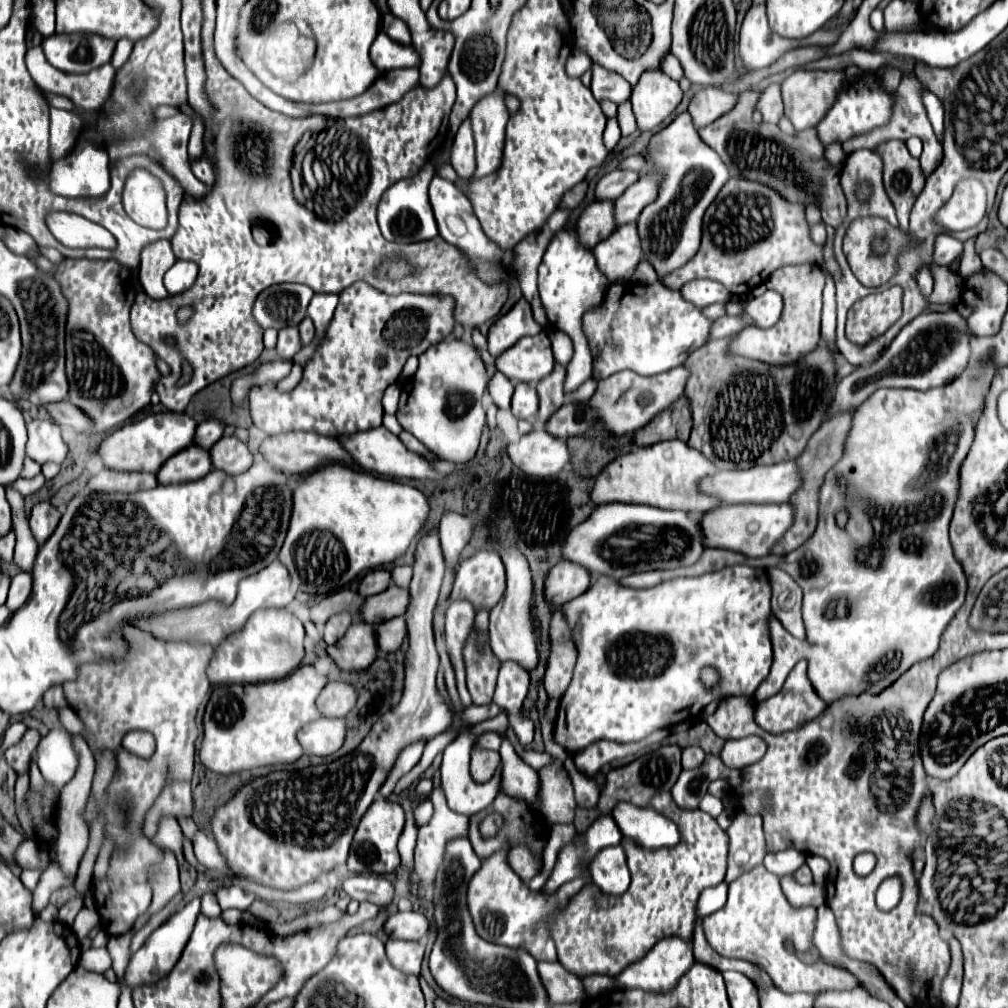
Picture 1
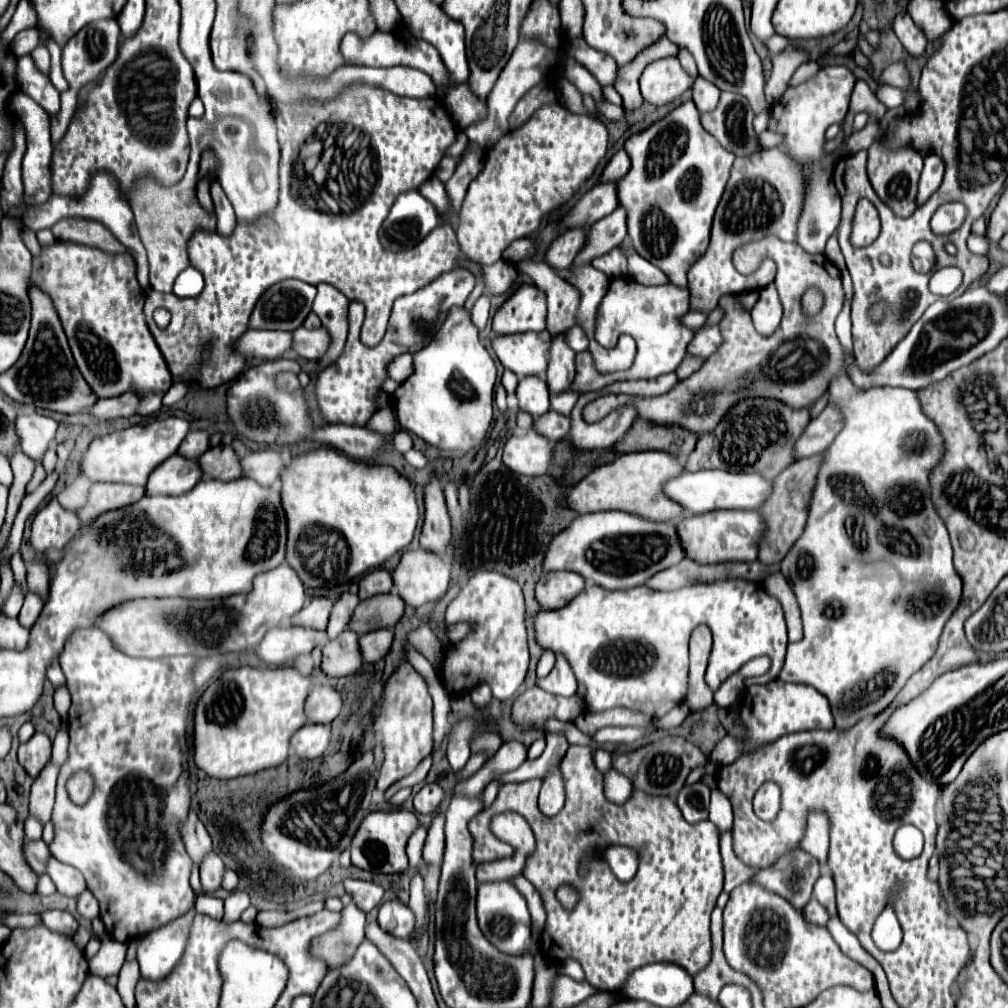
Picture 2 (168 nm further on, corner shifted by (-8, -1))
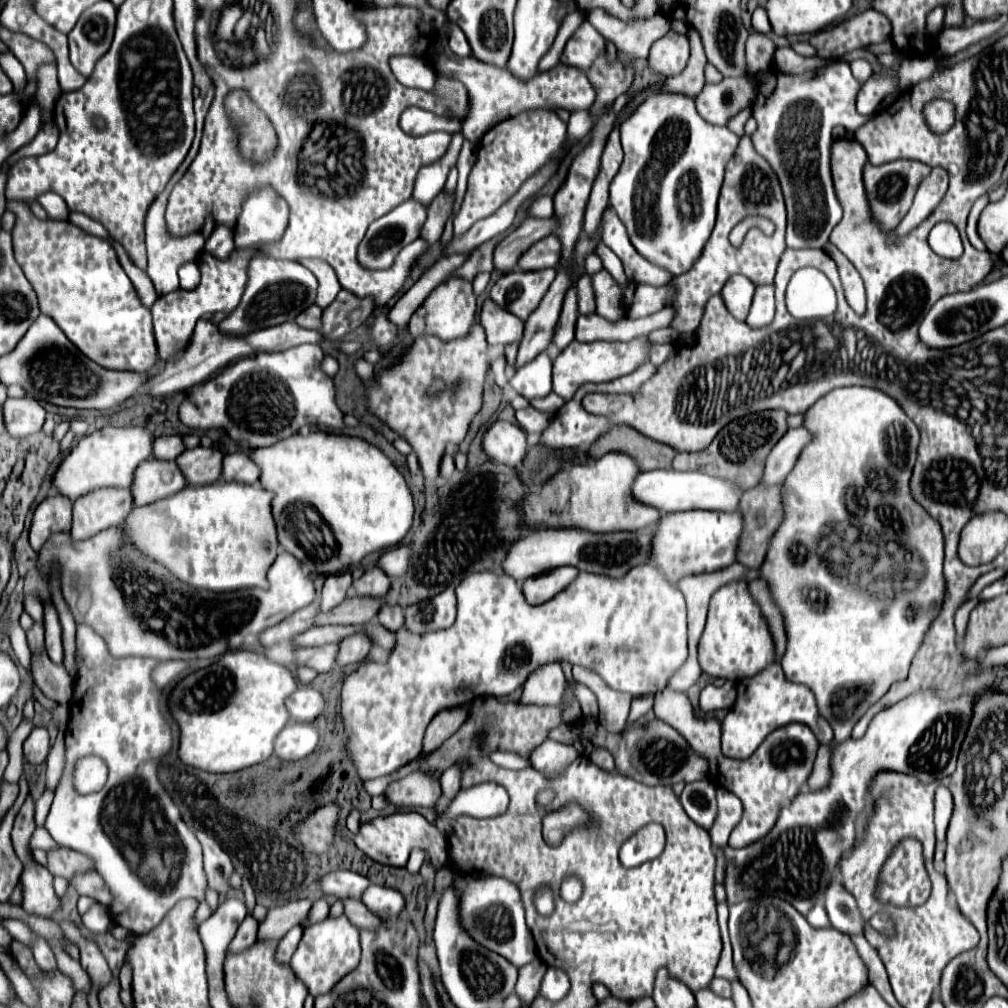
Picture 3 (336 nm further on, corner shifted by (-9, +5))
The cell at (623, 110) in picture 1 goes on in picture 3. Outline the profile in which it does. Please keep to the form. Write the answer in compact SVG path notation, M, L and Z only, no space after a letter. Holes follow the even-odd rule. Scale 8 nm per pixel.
M603 9L585 13L585 19L603 33L605 39L611 39L617 49L629 59L647 57L651 45L671 31L669 17L665 13L655 13L651 21L619 21Z

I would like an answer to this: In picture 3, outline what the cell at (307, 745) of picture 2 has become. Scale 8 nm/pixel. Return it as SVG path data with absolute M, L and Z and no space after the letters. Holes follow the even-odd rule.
M287 723L275 739L275 755L285 761L299 761L317 747L319 733L313 723Z

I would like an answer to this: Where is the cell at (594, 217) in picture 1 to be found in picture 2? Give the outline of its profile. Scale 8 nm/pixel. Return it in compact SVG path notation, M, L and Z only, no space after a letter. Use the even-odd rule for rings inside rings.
M572 227L572 229L566 229L548 249L546 253L546 263L550 267L556 267L556 269L568 269L576 255L584 249L586 245L586 229L584 227Z

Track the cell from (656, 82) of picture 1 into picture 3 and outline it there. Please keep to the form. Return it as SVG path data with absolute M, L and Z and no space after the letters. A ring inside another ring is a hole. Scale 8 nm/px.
M675 31L667 33L667 37L661 37L655 41L649 53L651 69L663 77L677 75L685 69L689 61L689 37L679 35Z

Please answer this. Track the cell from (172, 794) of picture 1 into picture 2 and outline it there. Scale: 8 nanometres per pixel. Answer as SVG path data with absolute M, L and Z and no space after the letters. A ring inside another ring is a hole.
M192 809L188 813L188 817L186 817L186 821L182 821L180 835L182 835L184 847L186 847L188 855L192 857L192 861L200 865L202 857L208 851L212 851L212 841L210 841L210 835L208 835L206 827L202 825L202 821L198 819L198 815Z

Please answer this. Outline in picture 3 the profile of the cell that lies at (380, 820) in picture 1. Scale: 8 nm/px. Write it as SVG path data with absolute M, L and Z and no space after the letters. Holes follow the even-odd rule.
M415 811L393 813L389 817L377 817L365 825L361 825L359 835L353 835L353 841L367 857L371 857L373 861L383 863L383 865L405 867L411 849L415 849L415 847L423 849L429 855L435 869L445 865L445 849L447 849L445 835L439 833L439 829L433 823L429 823L421 813L415 813Z

